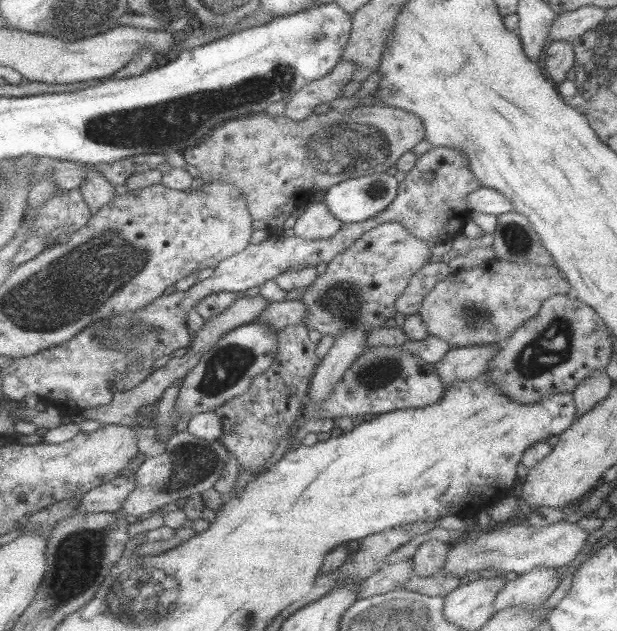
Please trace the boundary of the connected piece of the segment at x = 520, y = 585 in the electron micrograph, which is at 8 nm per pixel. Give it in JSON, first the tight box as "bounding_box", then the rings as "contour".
{"bounding_box":[494,568,560,613],"contour":[[[534,568],[526,574],[510,576],[509,580],[494,601],[494,613],[504,610],[508,606],[526,606],[526,608],[538,608],[546,602],[549,596],[560,584],[557,578],[557,568]]]}

